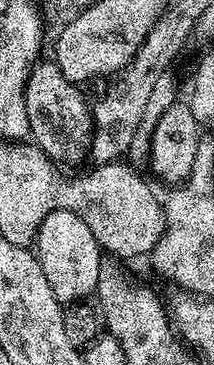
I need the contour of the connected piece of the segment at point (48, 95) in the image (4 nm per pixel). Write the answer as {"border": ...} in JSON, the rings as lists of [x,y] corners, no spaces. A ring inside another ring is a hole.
{"border":[[[53,60],[38,61],[25,85],[25,108],[29,134],[35,145],[57,164],[81,162],[91,150],[91,106],[76,85],[61,75]]]}

